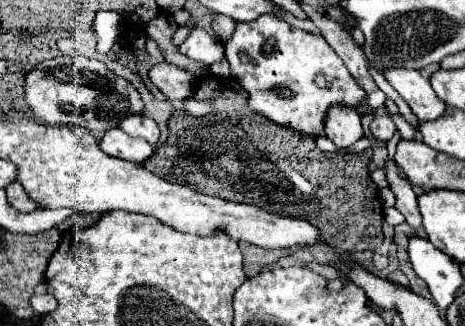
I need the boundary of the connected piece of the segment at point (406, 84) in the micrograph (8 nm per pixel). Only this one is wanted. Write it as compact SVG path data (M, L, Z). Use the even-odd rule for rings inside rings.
M391 68L383 70L383 76L401 94L401 98L407 100L409 108L419 118L419 122L435 120L443 114L443 102L439 102L437 94L429 86L429 78L425 78L419 70Z

